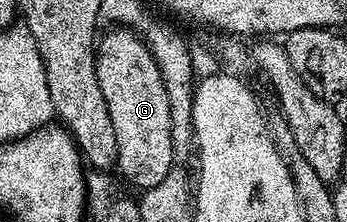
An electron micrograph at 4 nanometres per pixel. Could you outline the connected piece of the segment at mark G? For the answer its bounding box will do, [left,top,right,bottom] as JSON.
[94,29,176,192]

